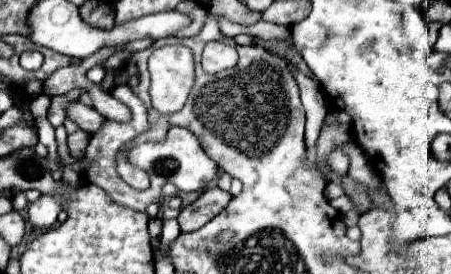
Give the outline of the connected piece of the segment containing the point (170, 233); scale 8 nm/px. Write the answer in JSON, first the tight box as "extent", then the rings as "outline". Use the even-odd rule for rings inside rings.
{"extent":[159,219,181,247],"outline":[[[175,219],[163,221],[163,235],[161,235],[161,245],[159,245],[159,247],[167,247],[167,245],[171,245],[171,243],[177,239],[179,233],[181,233],[181,231],[179,231],[179,225],[177,225]]]}

